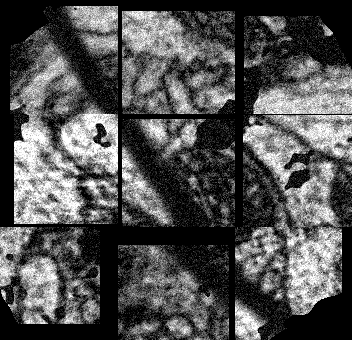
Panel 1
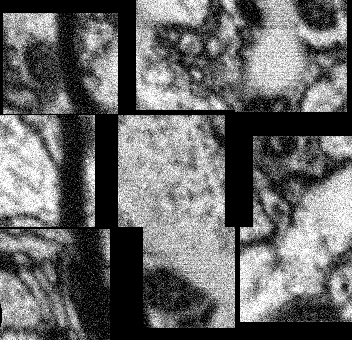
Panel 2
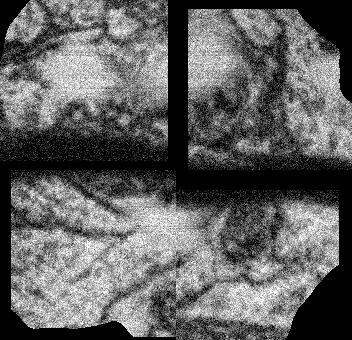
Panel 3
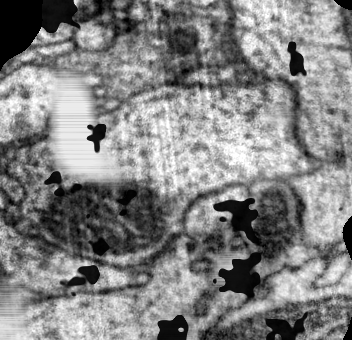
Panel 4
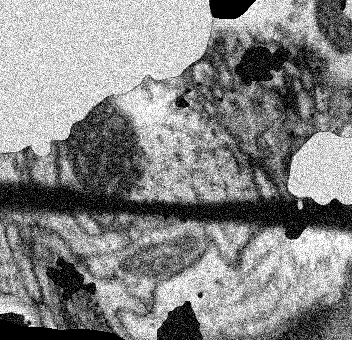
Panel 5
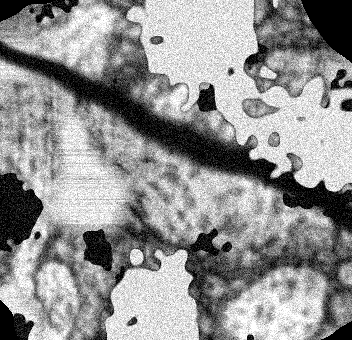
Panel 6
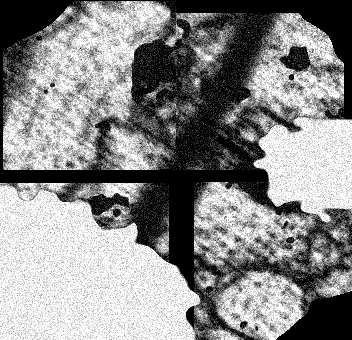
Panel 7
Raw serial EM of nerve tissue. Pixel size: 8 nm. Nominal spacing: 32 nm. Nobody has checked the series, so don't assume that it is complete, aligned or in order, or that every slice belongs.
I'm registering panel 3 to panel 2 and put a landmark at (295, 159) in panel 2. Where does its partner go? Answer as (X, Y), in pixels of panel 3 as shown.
(252, 85)

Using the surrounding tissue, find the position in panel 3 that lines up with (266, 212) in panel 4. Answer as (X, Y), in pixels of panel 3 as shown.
(237, 217)

